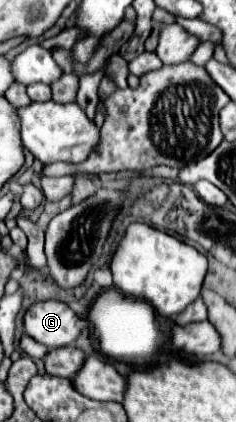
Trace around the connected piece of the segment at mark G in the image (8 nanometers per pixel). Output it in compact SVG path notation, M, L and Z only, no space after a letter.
M57 300L33 302L23 316L25 332L47 348L69 346L79 336L75 312Z

